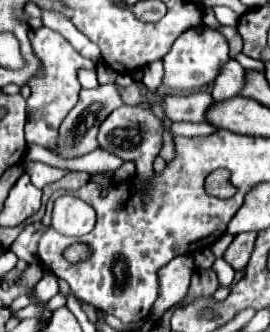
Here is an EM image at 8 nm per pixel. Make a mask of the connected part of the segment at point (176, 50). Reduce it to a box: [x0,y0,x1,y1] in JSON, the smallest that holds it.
[162,25,228,91]

